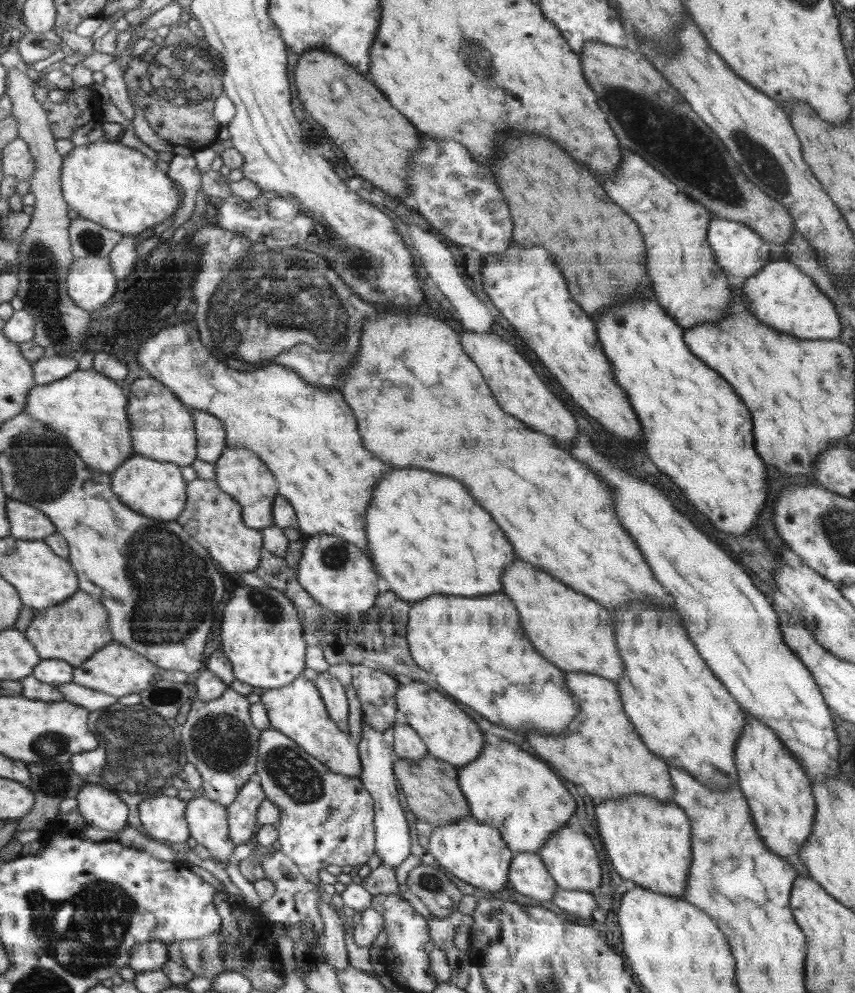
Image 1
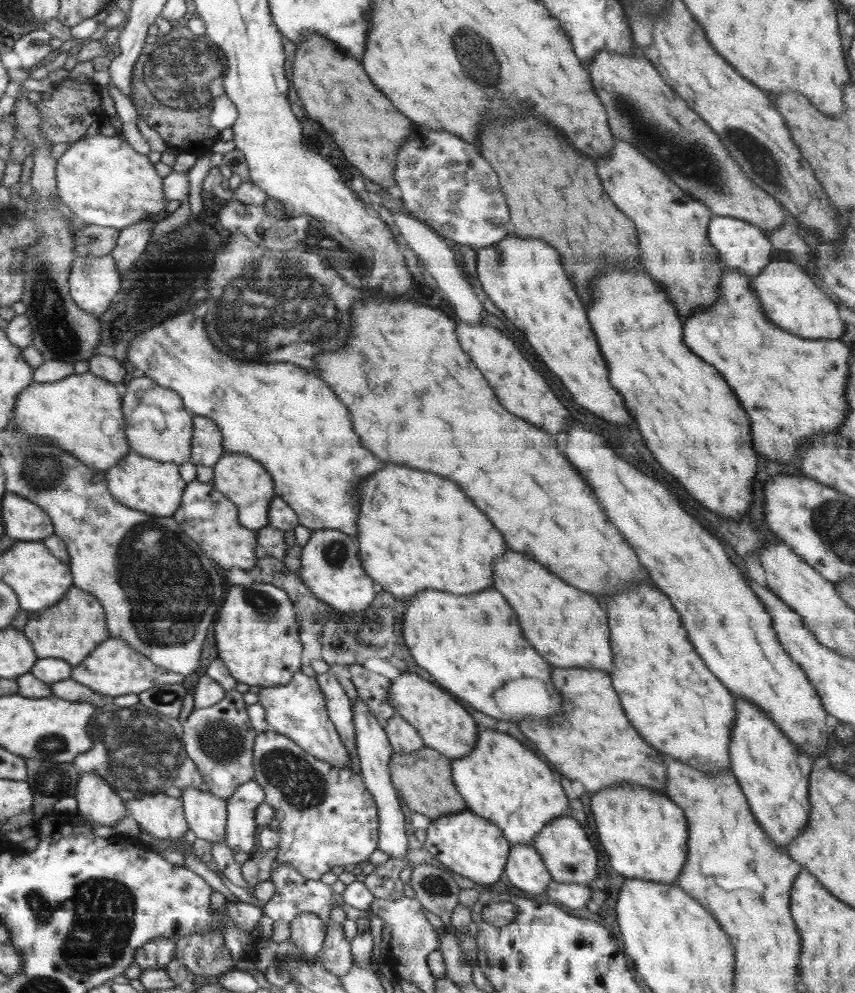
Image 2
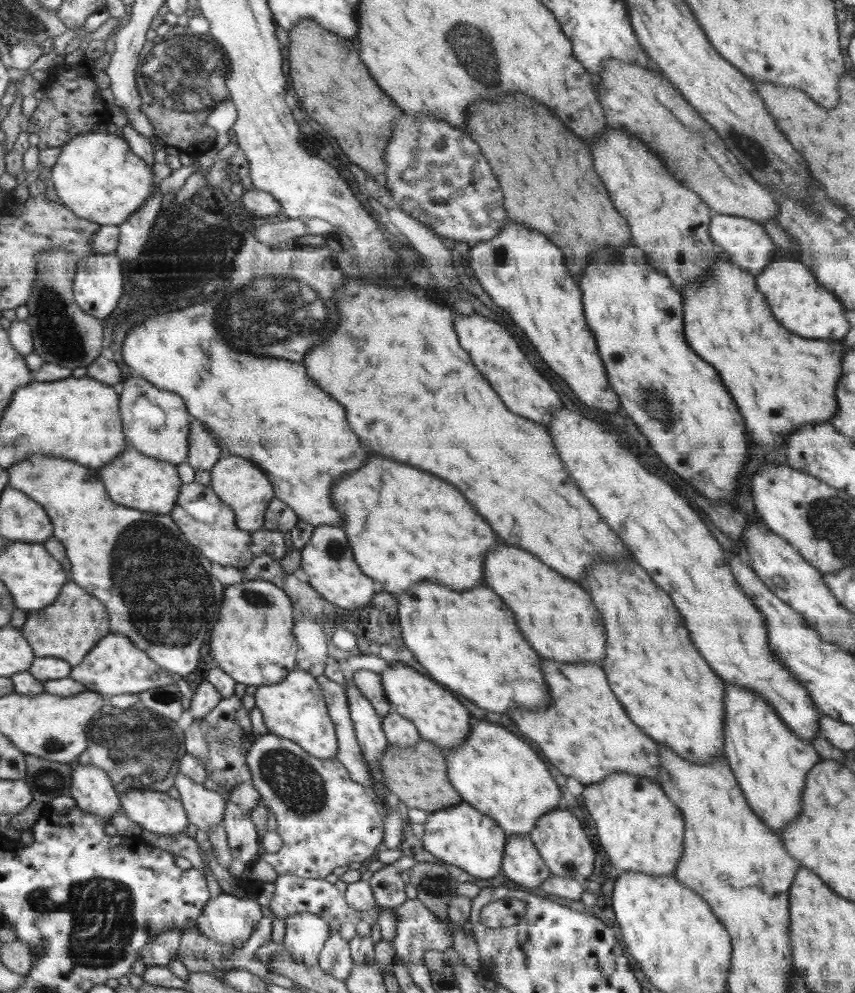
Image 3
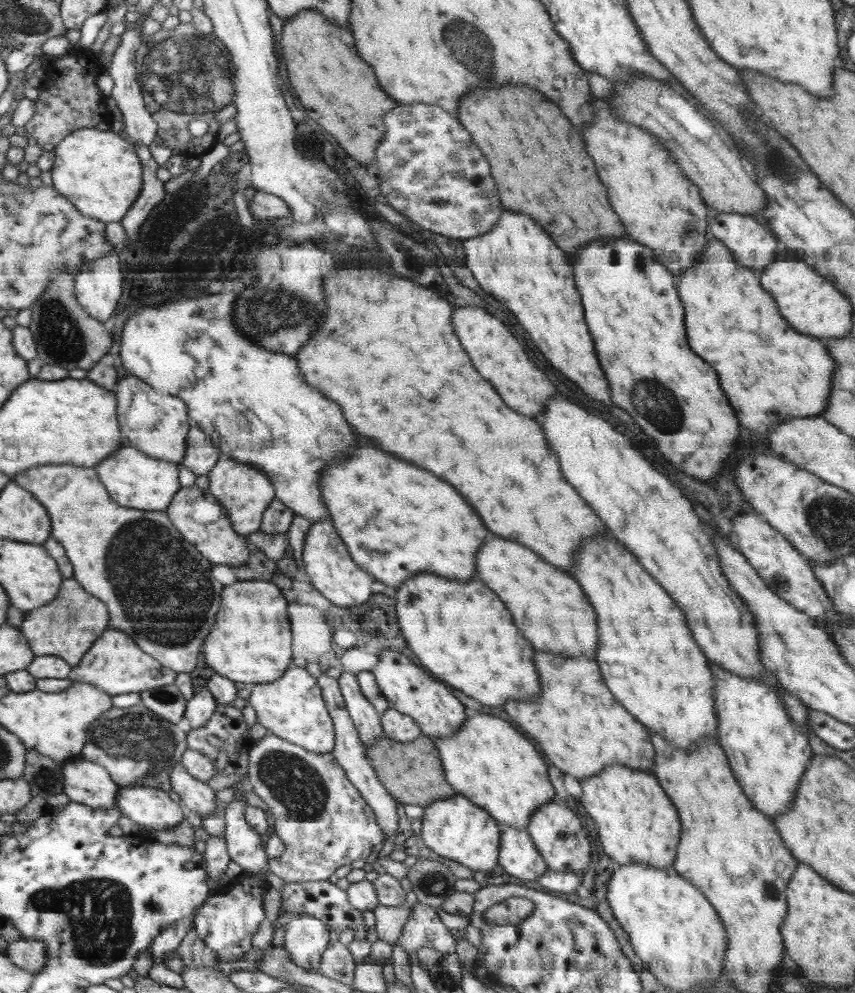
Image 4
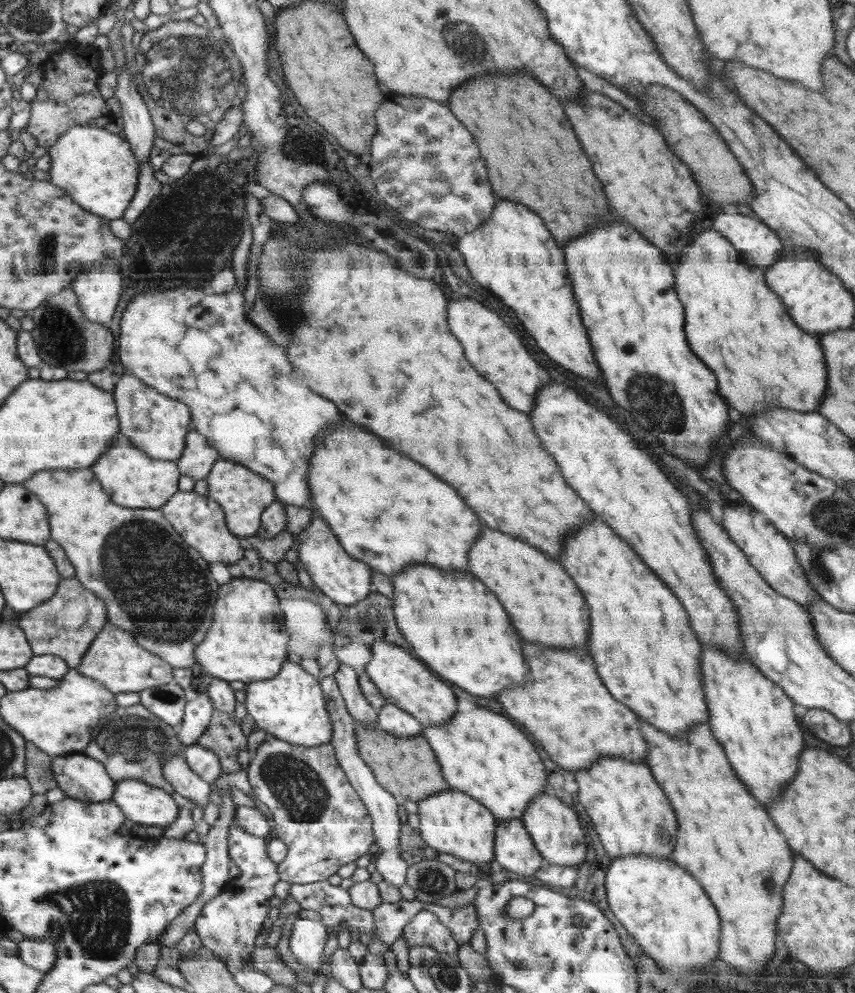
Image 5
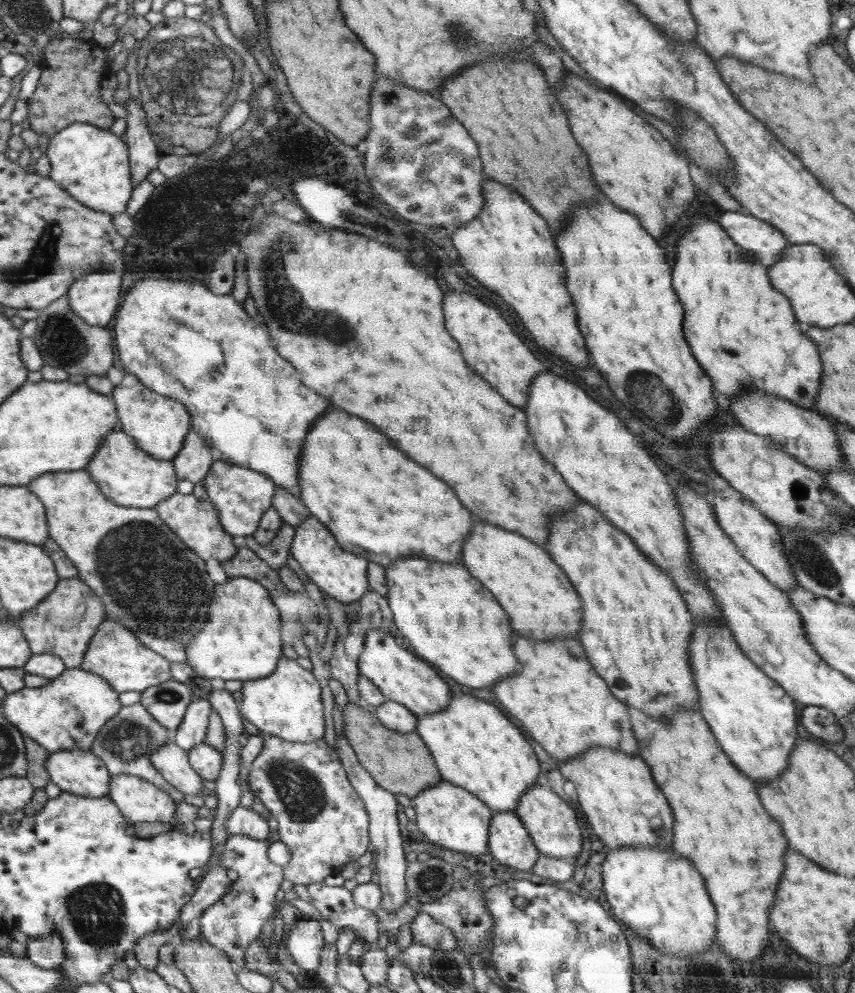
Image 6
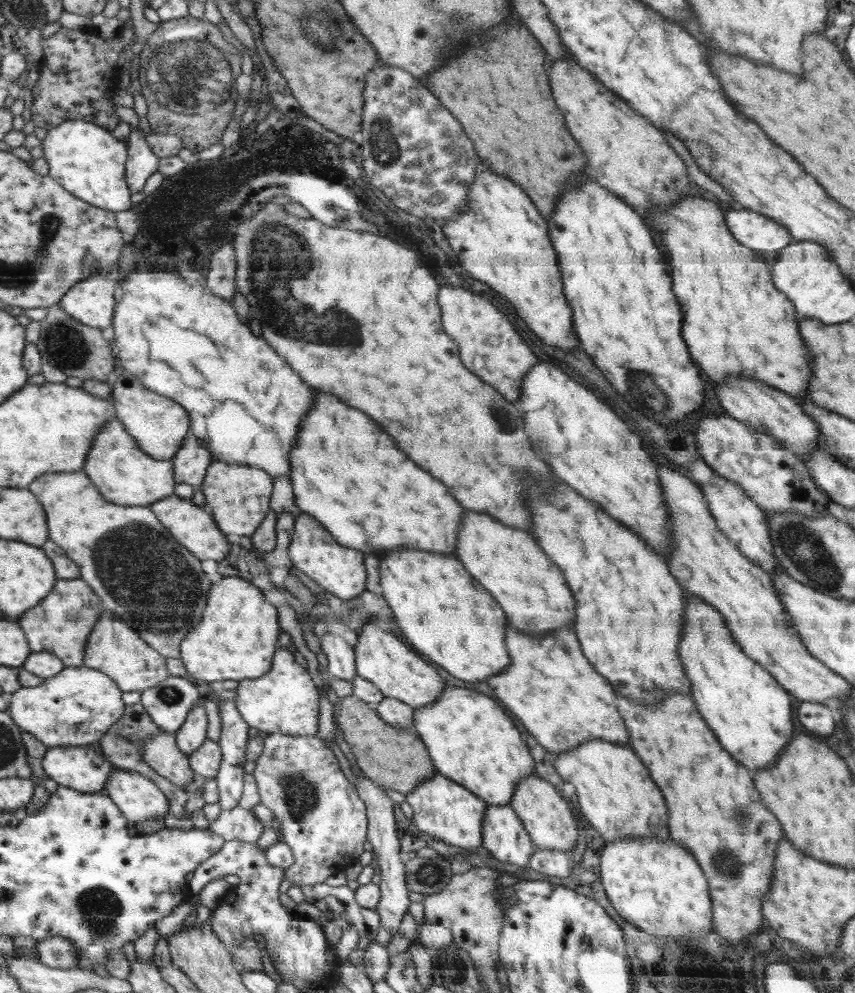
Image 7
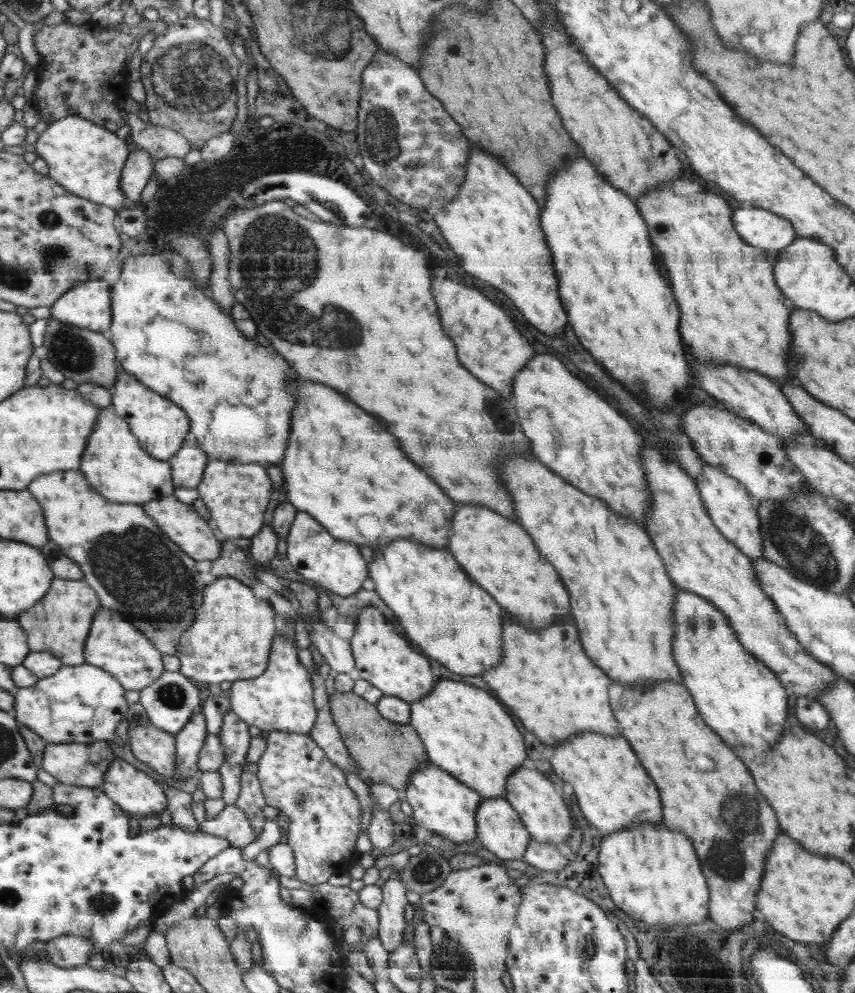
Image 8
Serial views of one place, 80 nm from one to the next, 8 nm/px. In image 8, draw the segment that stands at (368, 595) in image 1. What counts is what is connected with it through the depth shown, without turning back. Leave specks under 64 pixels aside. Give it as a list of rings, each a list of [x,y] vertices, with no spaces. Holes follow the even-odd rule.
[[[297,511],[290,527],[286,556],[291,568],[301,574],[304,581],[342,597],[358,593],[362,582],[370,576],[368,564],[358,545],[337,539],[322,523],[304,511]]]

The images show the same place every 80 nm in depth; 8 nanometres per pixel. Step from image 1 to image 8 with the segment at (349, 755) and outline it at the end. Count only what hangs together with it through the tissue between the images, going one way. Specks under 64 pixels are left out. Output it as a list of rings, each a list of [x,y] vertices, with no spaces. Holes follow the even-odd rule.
[[[275,637],[271,662],[266,672],[255,679],[234,681],[229,691],[231,709],[246,724],[257,726],[266,732],[280,731],[308,735],[316,720],[316,708],[312,702],[312,684],[309,671],[300,664],[296,643]]]

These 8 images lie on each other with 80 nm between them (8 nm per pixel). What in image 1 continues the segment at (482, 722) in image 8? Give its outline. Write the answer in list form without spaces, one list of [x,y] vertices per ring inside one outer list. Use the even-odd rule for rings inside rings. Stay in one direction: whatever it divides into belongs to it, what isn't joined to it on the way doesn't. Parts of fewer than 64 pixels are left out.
[[[506,740],[498,744],[487,742],[476,761],[458,768],[458,778],[471,816],[502,832],[512,852],[538,852],[576,810],[572,796],[558,776],[544,762]]]

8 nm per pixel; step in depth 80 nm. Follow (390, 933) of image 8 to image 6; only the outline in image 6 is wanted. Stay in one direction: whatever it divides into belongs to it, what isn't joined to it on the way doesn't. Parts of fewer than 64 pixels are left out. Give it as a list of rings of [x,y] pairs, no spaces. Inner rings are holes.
[[[344,729],[341,734],[336,737],[337,754],[343,759],[343,766],[347,768],[348,779],[351,785],[358,792],[359,798],[366,804],[368,814],[371,815],[371,842],[376,849],[376,869],[379,874],[378,884],[382,891],[382,901],[380,908],[388,910],[388,912],[398,911],[404,904],[408,902],[408,890],[405,883],[405,872],[408,861],[406,852],[403,850],[404,840],[399,830],[399,820],[397,819],[398,802],[391,791],[384,790],[364,767],[360,766],[358,756],[351,747]]]

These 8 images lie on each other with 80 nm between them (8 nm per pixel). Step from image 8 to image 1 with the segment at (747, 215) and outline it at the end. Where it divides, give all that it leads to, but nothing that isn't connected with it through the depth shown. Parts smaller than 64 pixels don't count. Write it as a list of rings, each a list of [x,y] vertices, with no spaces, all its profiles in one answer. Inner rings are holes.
[[[716,217],[711,222],[707,241],[715,251],[716,262],[727,271],[729,278],[743,281],[754,277],[764,265],[770,262],[770,243],[766,242],[757,231],[742,222]]]

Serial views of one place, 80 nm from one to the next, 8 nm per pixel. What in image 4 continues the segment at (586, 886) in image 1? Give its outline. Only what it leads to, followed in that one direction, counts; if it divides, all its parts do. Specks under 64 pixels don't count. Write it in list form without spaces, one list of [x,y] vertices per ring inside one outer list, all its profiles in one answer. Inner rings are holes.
[[[555,800],[540,807],[528,823],[526,830],[530,832],[535,846],[542,852],[546,860],[547,867],[558,872],[574,872],[580,876],[590,864],[590,842],[586,838],[584,828],[578,822],[578,816],[568,810],[558,806]]]

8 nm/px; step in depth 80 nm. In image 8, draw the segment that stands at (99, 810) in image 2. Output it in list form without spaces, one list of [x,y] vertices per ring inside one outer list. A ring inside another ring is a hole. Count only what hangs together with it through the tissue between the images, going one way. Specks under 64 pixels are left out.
[[[96,741],[90,744],[50,742],[46,745],[41,768],[52,775],[58,783],[93,788],[103,784],[104,775],[115,757],[107,741]]]

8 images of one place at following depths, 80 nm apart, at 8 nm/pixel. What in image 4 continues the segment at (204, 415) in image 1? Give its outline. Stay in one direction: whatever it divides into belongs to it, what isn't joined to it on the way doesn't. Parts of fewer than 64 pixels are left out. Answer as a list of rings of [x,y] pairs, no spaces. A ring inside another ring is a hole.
[[[194,425],[187,434],[186,456],[179,464],[182,468],[191,470],[196,476],[207,475],[215,468],[218,454],[220,450],[214,448],[210,438],[202,432],[202,429]]]

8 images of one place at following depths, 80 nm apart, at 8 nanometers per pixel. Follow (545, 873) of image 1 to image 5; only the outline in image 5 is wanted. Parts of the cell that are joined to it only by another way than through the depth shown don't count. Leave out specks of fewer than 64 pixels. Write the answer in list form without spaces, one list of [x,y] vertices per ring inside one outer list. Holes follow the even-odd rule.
[[[521,819],[498,820],[495,832],[496,862],[515,874],[534,876],[544,864],[530,832]]]

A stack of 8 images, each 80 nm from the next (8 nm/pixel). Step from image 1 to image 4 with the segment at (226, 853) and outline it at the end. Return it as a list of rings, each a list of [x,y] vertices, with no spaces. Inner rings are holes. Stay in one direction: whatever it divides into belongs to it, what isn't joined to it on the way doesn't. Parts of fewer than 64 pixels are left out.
[[[183,763],[176,765],[172,770],[171,788],[176,794],[180,795],[184,810],[195,812],[202,819],[221,807],[214,790],[207,783],[190,774]]]

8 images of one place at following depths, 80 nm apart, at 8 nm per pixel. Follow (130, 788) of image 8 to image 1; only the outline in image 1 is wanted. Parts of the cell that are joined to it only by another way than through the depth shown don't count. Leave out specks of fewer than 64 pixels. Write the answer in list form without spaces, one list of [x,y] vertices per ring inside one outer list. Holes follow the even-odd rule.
[[[156,796],[138,805],[141,828],[160,843],[182,844],[191,837],[186,819],[187,802],[178,797]]]

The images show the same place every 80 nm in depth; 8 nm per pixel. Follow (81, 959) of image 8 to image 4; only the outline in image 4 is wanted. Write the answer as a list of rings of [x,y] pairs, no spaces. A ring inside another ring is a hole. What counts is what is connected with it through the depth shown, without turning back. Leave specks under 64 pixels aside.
[[[36,939],[9,942],[4,953],[22,970],[38,972],[47,961],[46,945]]]

